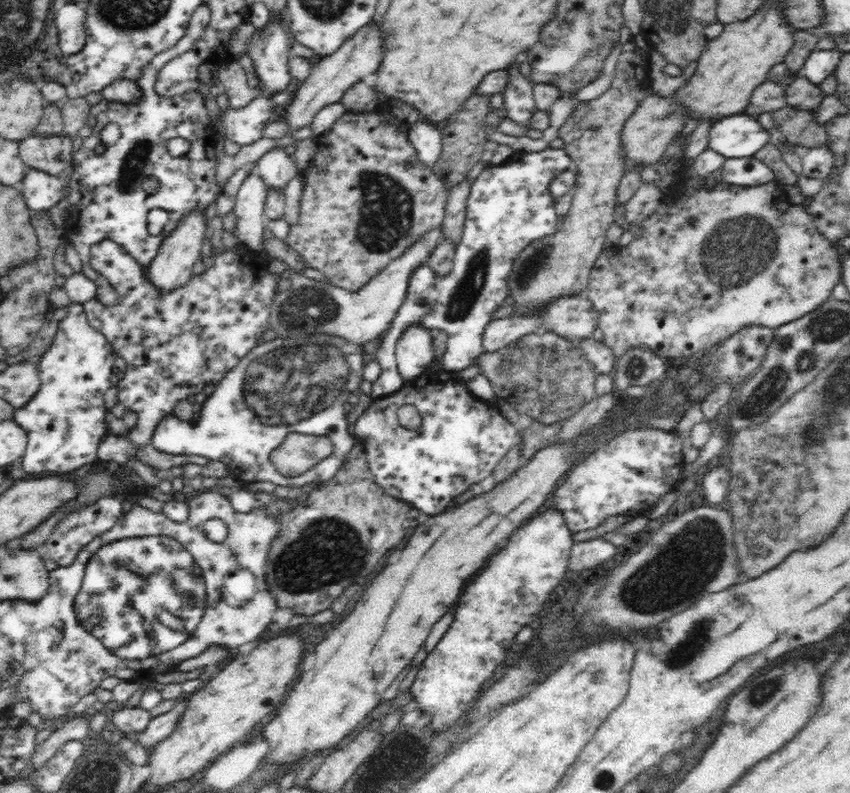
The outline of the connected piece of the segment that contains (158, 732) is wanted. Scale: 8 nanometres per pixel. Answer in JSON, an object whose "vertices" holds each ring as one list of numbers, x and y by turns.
{"vertices":[[186,698,178,700,178,704,170,712,155,716,142,732,121,732,110,727,108,734,116,740,121,736,121,740,127,740,129,746,139,744,145,750,150,750,157,742,172,734,184,708,186,708]]}

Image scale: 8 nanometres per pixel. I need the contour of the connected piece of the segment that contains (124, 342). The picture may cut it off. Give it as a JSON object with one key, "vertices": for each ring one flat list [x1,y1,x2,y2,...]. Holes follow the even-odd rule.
{"vertices":[[102,240,90,249,91,265,104,275,114,287,119,301,106,306,96,299,83,304,85,317,90,326,99,330,112,345,113,352,126,361,124,378,117,382,118,402,137,414,136,426,129,430,127,437,106,436,97,448,98,460,114,460,121,466,126,464,128,456,135,456,136,449,150,444,159,422,172,415,178,400,189,398,201,392,205,384,217,385,224,375,232,370,258,345,261,334,269,328,269,314,276,287,282,279,280,274,268,270,259,270,260,262,248,258,237,240,234,246,214,248,213,263,206,266,204,272,193,274,190,280,172,292,158,290,150,282,146,267,142,266,123,246,111,240],[238,264,252,264,252,270,242,270]]}

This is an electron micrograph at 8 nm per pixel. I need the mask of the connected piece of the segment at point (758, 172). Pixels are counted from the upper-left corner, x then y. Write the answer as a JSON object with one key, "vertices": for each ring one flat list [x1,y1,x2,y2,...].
{"vertices":[[755,156,724,160,720,176,722,182,736,186,758,186,776,181,772,169]]}

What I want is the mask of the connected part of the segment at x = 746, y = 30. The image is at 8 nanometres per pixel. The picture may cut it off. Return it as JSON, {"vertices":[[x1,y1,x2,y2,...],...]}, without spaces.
{"vertices":[[776,8,756,10,748,19,724,25,719,37,710,40,707,49,696,60,698,66,695,73,682,88,674,92,680,106,688,110,689,120,697,121,698,124,705,121,712,126,716,121,724,120,730,115,742,115,754,89,767,81,768,71,773,66,785,59,786,54,792,48,793,37,793,28,786,24,780,10]]}

